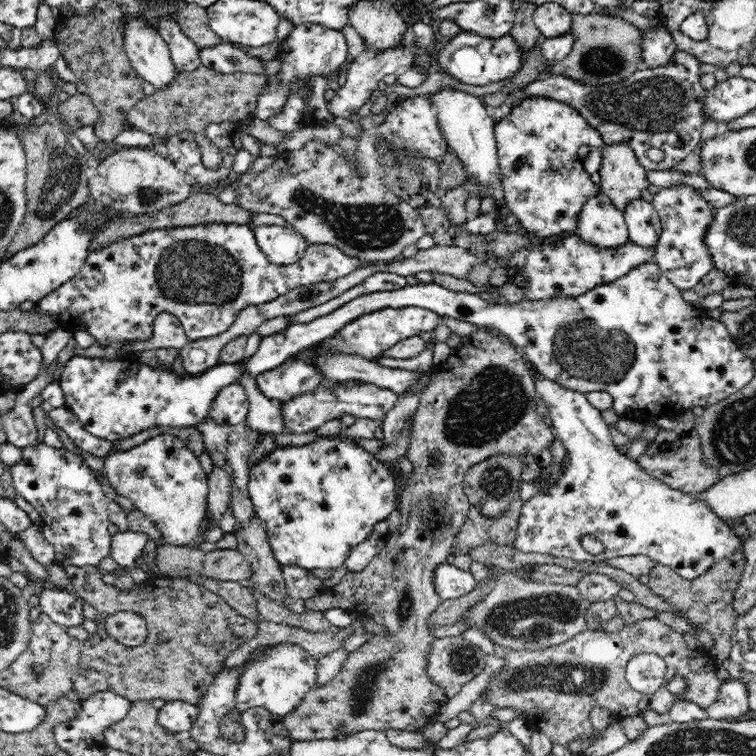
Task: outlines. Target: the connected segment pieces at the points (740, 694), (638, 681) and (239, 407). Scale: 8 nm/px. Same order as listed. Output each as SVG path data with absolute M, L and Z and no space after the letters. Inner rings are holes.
M730 678L721 682L718 700L704 708L711 719L726 720L727 718L738 718L744 716L749 707L747 686L744 682Z
M643 653L630 659L625 668L625 677L629 685L640 693L656 692L666 683L667 665L653 653Z
M240 383L224 387L214 400L209 416L218 424L242 425L249 411L248 395Z

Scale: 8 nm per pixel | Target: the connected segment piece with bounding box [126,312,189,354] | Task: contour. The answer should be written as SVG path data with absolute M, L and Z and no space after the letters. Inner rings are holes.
M164 312L156 315L153 324L153 335L150 340L136 340L126 342L126 349L133 354L144 350L155 350L157 348L177 348L188 344L188 337L184 333L184 327L176 316Z

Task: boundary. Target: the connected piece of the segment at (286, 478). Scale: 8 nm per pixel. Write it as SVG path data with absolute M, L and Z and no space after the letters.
M338 435L329 437L320 437L318 440L302 446L285 445L284 447L276 448L270 455L267 455L257 465L253 465L249 469L248 478L248 494L250 500L255 507L255 515L262 521L262 525L266 528L268 541L270 542L274 557L283 565L298 566L313 572L314 569L337 569L344 565L344 561L351 554L351 550L358 544L361 544L372 533L373 527L385 519L398 508L397 492L398 484L393 473L385 464L378 461L374 457L374 453L366 451L360 442L356 439L340 439Z

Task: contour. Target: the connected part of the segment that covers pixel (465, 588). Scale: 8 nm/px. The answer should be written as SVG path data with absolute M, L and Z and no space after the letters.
M447 562L435 571L435 590L442 600L455 599L468 594L479 586L474 576L466 570L460 570Z

